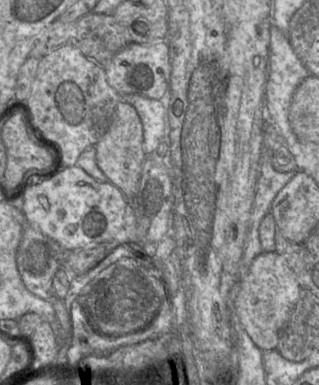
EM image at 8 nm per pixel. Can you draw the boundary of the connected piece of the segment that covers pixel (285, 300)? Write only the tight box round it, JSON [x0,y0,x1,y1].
[229,251,301,350]

